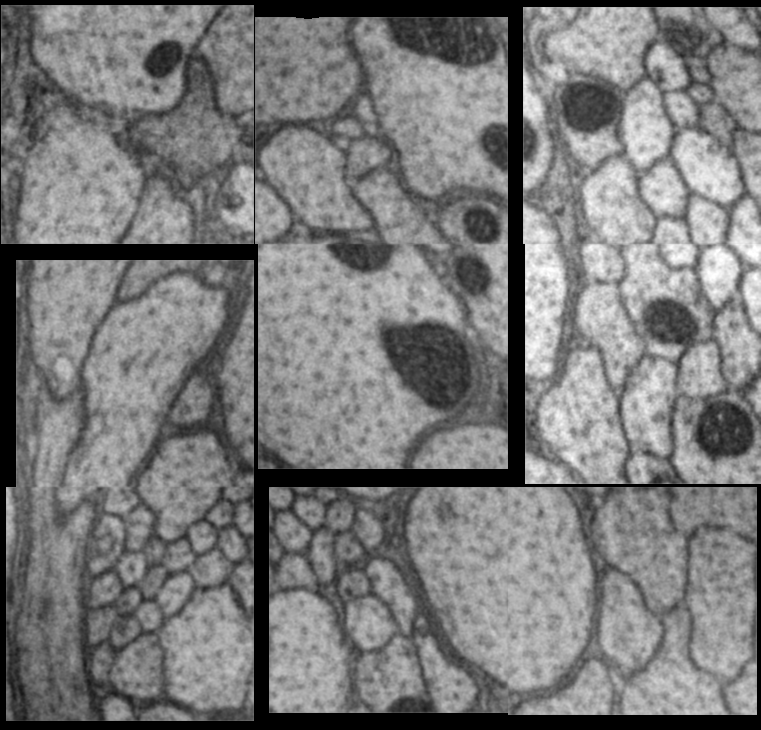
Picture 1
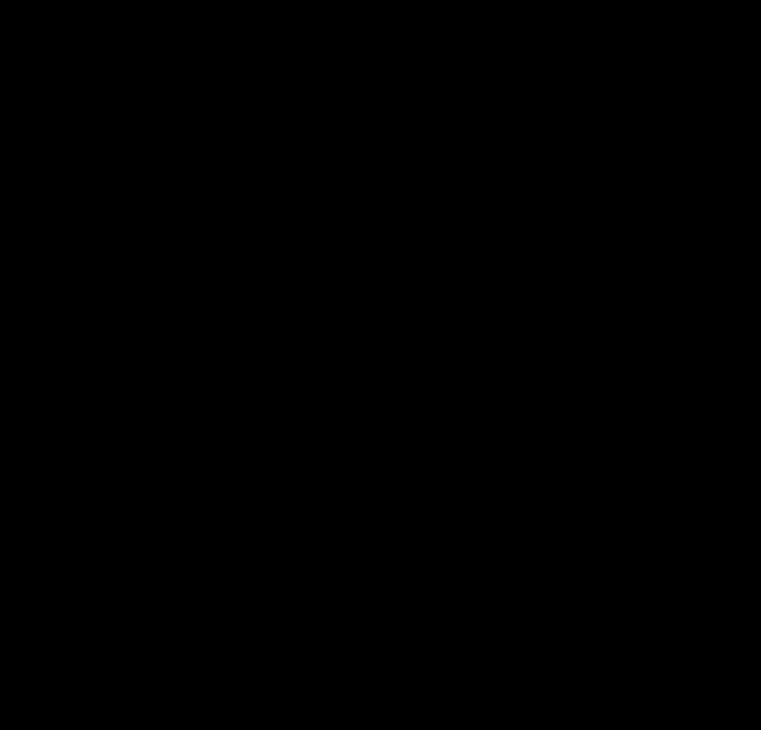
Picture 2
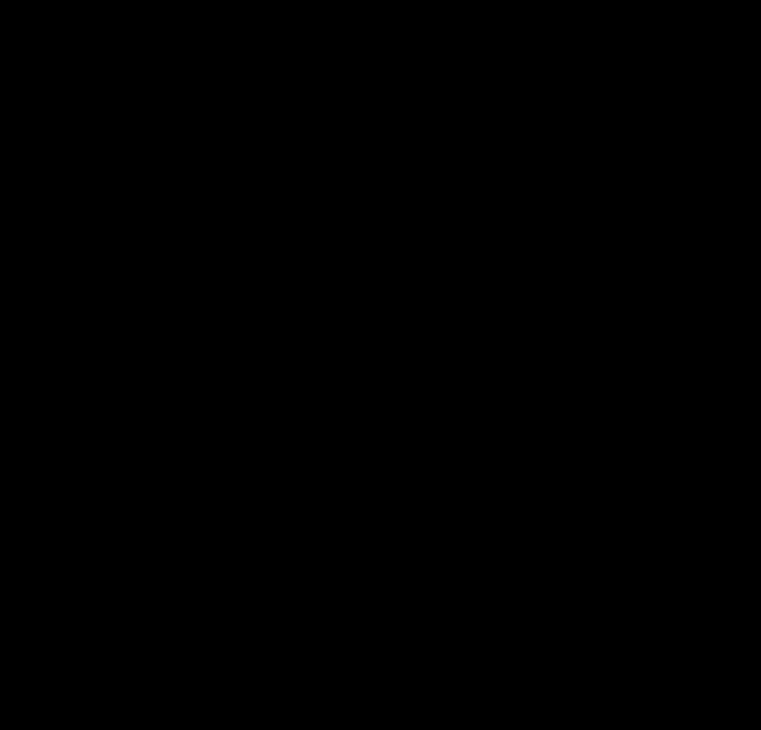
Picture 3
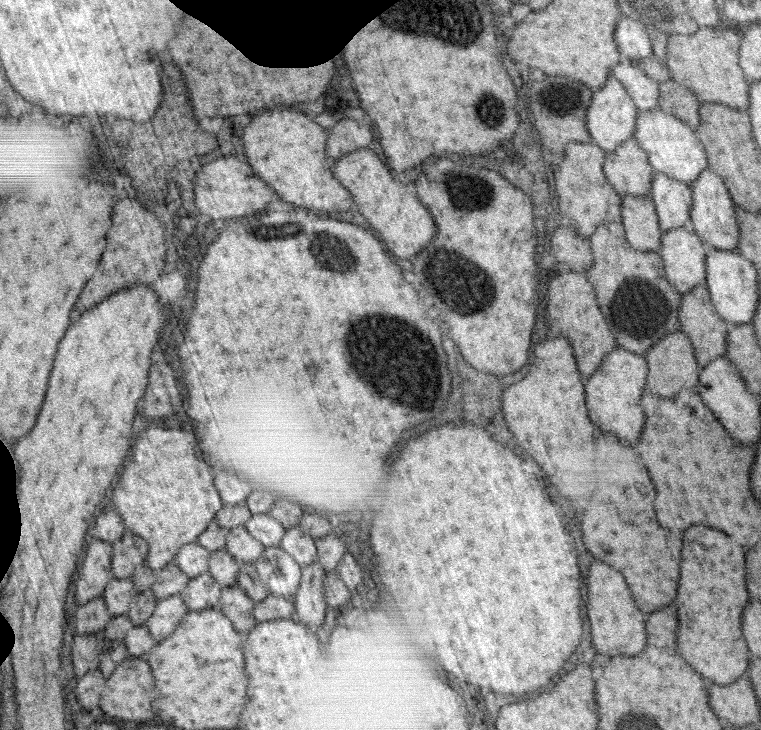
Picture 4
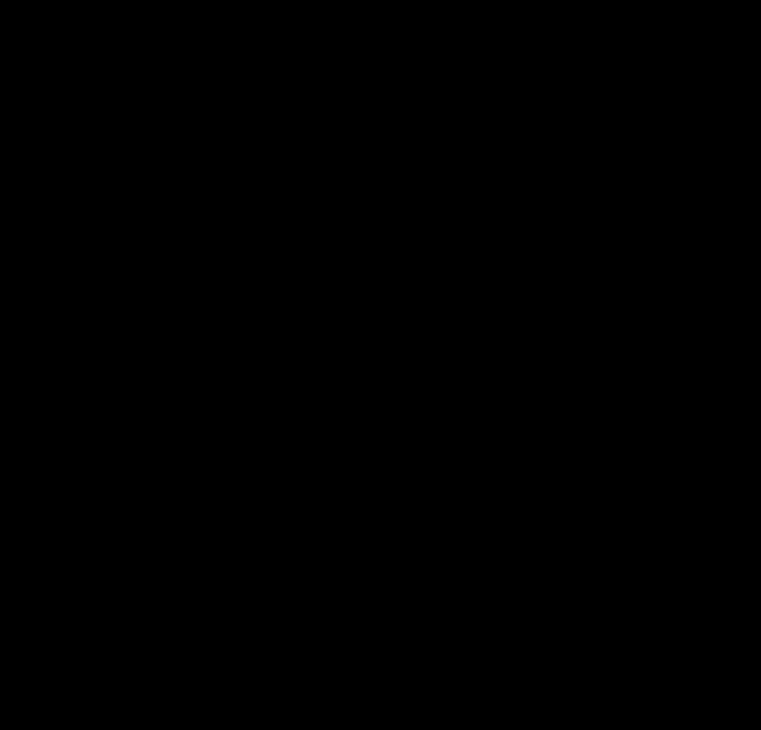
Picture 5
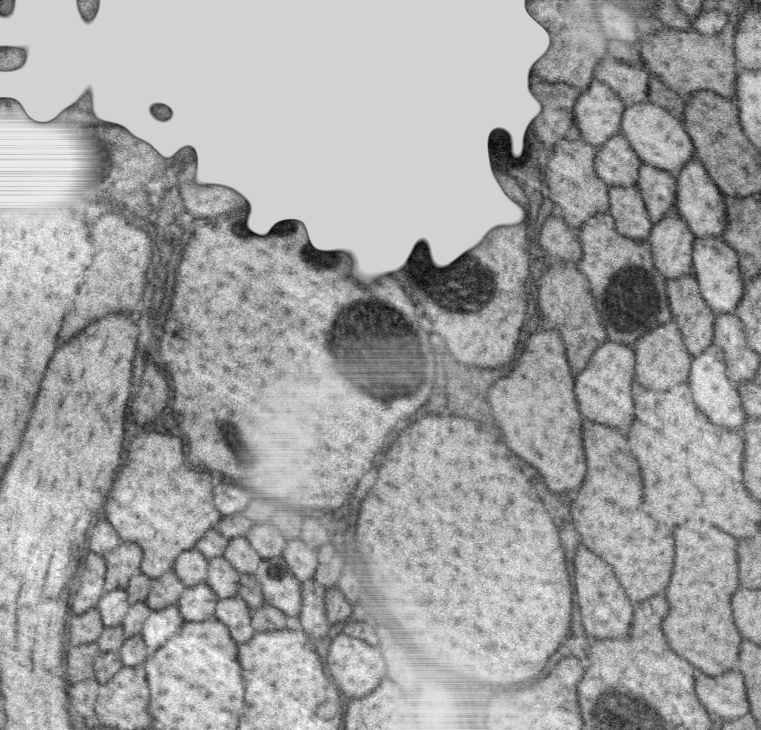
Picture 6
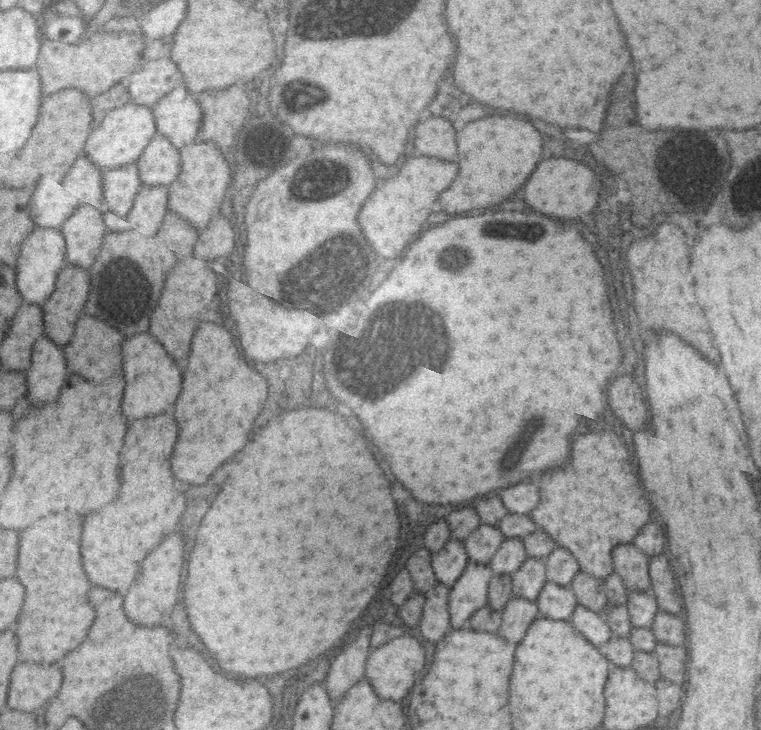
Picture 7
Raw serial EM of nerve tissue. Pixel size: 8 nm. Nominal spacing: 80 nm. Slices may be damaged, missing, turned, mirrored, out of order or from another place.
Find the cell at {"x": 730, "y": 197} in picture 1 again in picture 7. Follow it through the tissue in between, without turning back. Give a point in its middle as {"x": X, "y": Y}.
{"x": 123, "y": 133}

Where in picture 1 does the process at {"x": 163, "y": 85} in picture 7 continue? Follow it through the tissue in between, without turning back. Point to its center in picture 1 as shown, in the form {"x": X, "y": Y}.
{"x": 684, "y": 111}

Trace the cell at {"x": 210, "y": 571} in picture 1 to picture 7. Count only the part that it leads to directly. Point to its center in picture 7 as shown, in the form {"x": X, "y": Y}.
{"x": 555, "y": 603}

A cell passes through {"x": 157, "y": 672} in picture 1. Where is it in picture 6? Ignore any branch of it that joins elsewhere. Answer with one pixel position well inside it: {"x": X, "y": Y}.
{"x": 123, "y": 705}

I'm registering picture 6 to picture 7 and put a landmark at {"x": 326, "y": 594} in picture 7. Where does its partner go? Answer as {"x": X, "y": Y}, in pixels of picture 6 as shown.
{"x": 424, "y": 598}

